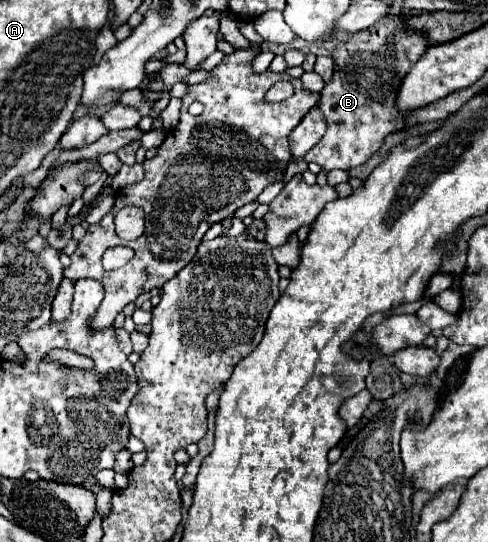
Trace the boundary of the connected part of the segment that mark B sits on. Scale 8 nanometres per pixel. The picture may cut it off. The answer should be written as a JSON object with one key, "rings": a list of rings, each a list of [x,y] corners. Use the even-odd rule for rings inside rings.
{"rings":[[[384,17],[372,29],[356,33],[348,43],[334,51],[334,77],[320,93],[320,109],[328,121],[324,137],[302,159],[316,161],[322,169],[352,169],[368,161],[384,137],[404,125],[404,113],[394,109],[394,97],[406,71],[428,49],[424,35],[404,33],[404,23]]]}

